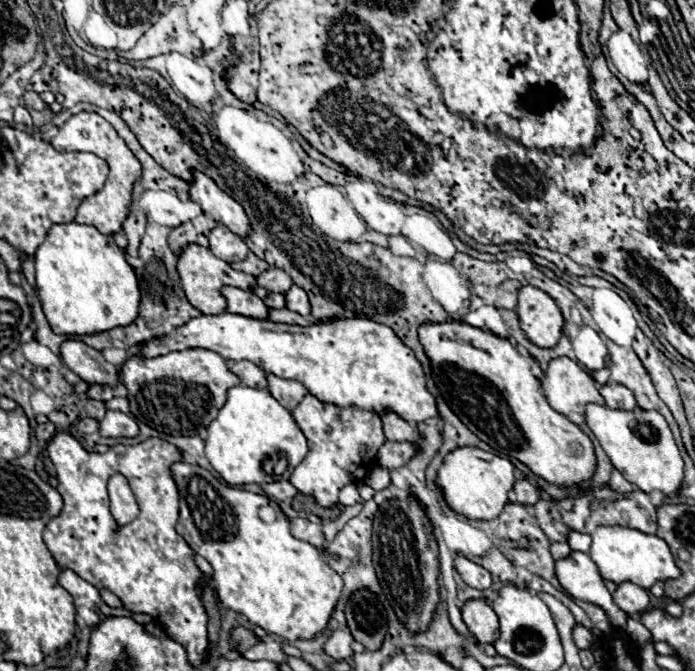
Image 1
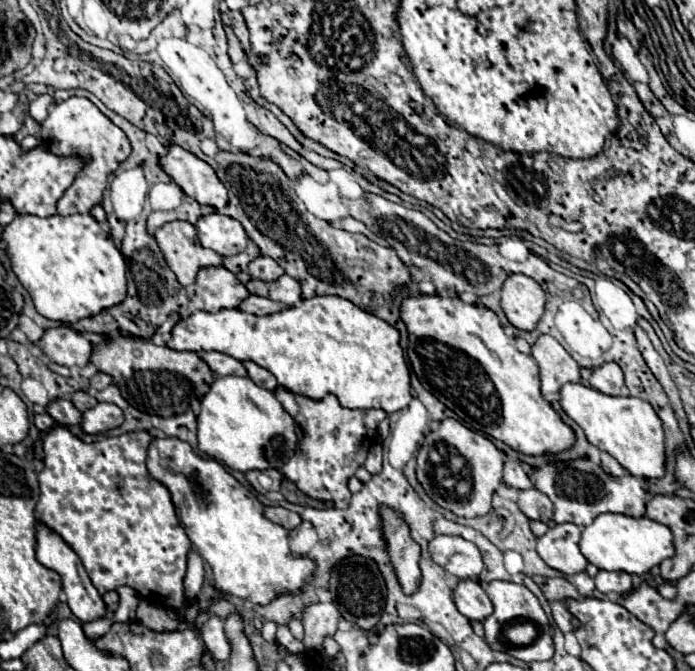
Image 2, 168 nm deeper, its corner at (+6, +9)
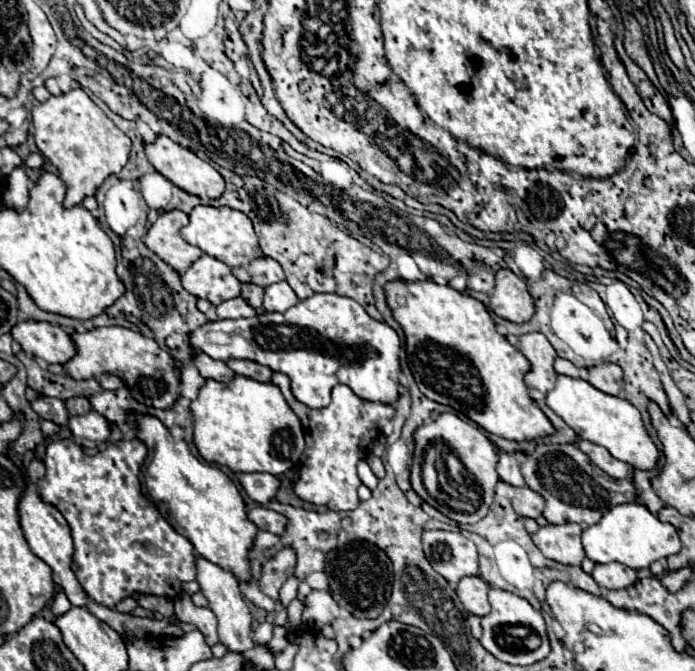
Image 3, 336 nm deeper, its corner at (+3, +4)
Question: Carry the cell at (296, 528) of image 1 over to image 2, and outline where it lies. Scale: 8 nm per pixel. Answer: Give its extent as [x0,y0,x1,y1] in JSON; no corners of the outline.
[265,507,303,529]

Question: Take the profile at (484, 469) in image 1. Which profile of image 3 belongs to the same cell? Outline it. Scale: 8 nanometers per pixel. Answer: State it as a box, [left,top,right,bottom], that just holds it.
[410,412,498,524]

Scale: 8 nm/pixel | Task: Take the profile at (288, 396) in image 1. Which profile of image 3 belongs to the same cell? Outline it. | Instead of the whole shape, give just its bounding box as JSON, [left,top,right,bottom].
[226,360,272,382]

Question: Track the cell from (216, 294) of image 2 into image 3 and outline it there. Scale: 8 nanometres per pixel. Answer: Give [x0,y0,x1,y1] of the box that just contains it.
[180,254,240,306]

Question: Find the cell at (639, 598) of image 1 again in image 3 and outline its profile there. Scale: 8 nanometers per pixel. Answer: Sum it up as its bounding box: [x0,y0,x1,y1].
[592,562,636,590]

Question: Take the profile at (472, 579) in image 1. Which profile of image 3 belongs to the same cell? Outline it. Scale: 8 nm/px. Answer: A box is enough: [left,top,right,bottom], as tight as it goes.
[422,530,478,586]

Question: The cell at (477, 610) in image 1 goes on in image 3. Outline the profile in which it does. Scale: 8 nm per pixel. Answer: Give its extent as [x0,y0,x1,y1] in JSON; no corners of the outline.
[456,576,490,616]

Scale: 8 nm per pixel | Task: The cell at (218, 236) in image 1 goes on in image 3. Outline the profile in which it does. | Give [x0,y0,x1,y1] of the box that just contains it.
[180,206,258,268]

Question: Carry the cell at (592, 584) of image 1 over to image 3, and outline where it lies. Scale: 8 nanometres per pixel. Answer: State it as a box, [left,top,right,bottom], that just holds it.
[532,524,586,566]

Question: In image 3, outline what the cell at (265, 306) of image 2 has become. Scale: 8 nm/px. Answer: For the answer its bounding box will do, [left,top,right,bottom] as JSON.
[216,298,256,318]

